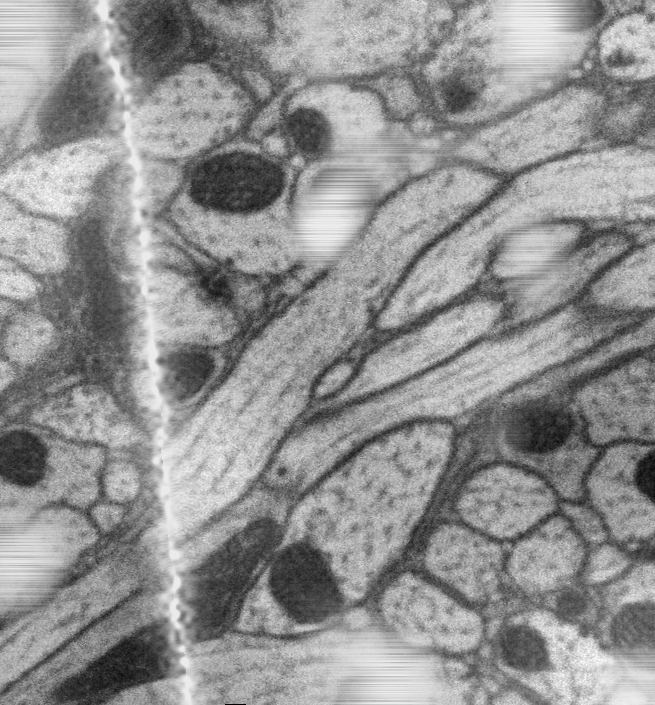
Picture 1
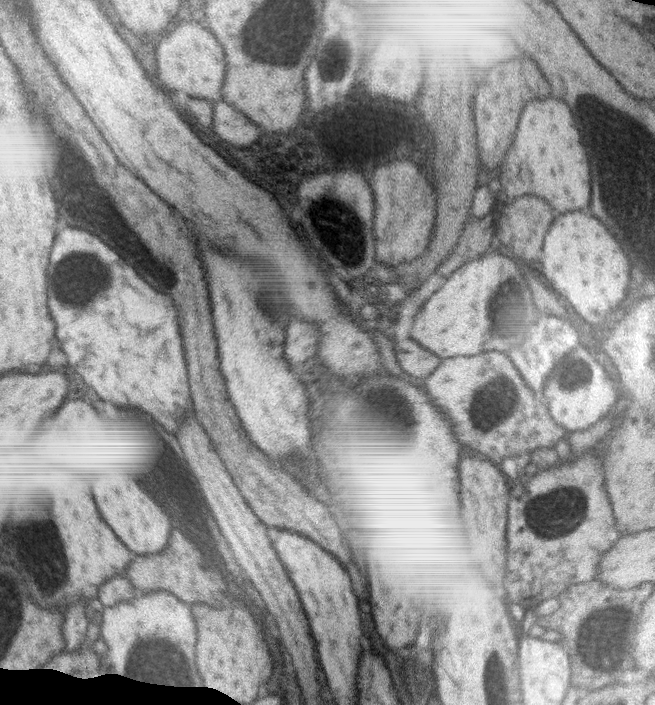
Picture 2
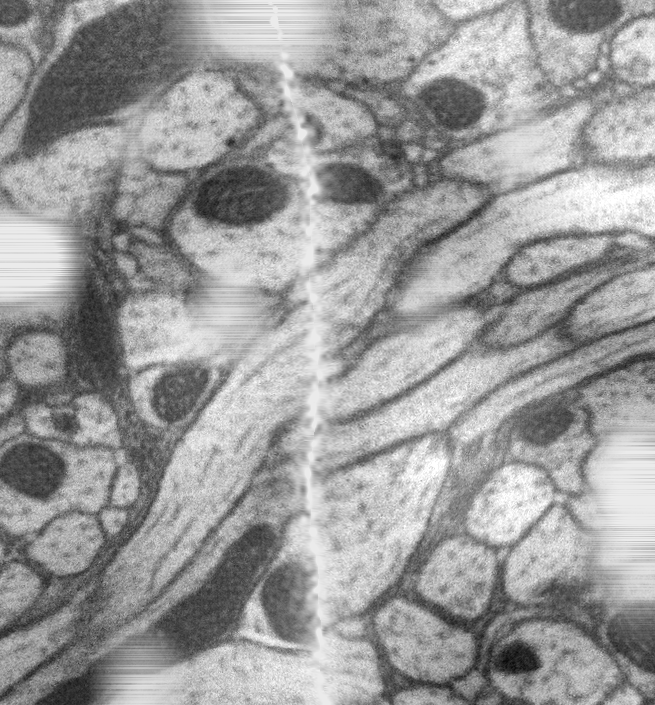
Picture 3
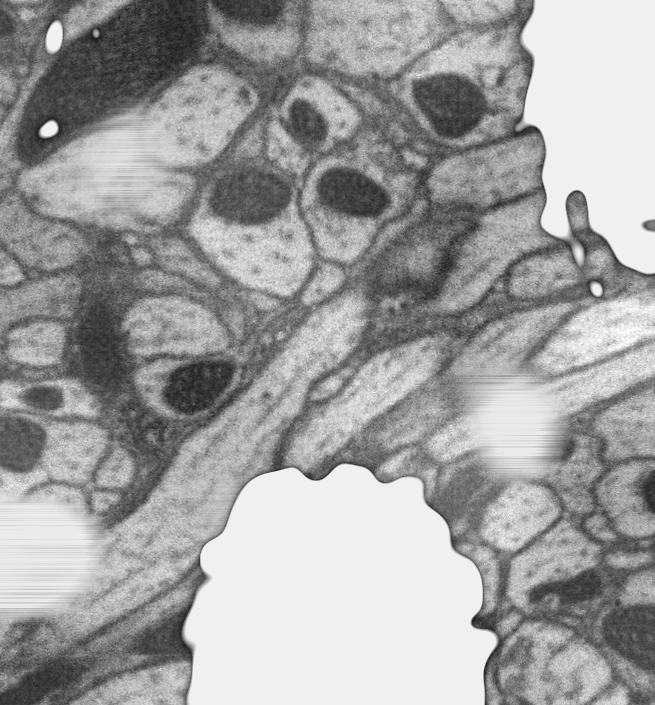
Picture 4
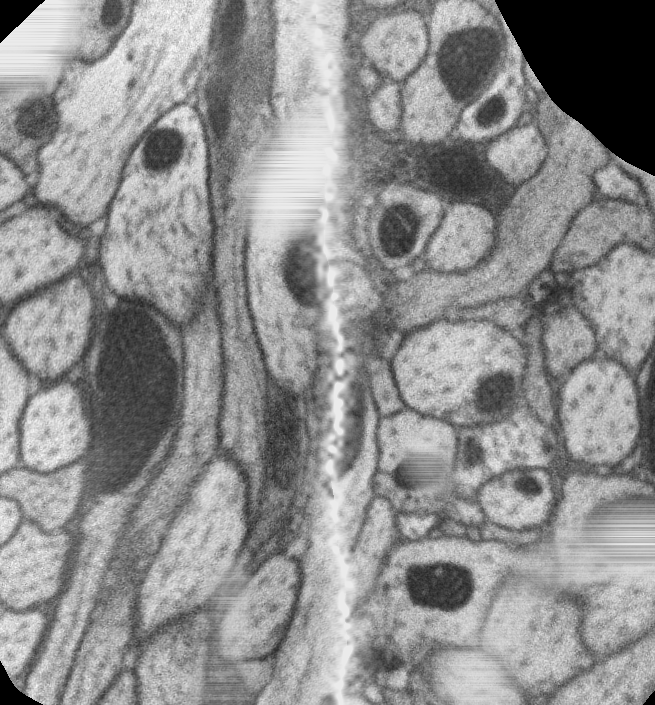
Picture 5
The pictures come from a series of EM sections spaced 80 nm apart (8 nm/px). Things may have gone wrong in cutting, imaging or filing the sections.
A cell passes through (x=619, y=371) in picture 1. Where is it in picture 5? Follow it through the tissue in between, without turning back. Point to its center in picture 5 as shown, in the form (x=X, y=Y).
(x=23, y=573)

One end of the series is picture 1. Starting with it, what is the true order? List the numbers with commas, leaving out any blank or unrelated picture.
1, 3, 4, 2, 5

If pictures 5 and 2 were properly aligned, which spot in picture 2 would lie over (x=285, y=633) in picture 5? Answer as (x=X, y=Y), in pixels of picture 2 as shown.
(x=426, y=608)

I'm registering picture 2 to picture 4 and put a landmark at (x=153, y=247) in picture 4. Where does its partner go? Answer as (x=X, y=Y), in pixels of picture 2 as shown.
(x=482, y=212)

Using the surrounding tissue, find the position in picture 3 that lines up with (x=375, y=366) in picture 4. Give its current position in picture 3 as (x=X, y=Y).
(x=378, y=353)

